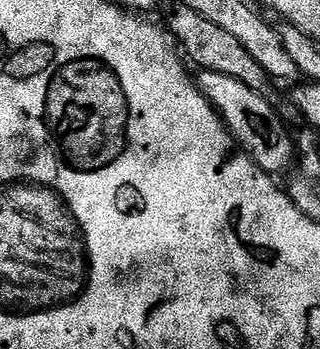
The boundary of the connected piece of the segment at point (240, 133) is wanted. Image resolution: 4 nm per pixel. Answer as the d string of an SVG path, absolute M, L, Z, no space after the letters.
M199 71L197 86L199 92L215 106L215 112L223 118L223 124L231 132L236 144L246 150L262 171L276 173L275 171L290 169L291 162L295 159L297 143L291 140L290 133L286 131L288 128L285 126L285 120L269 105L269 101L253 93L249 85L212 71Z

